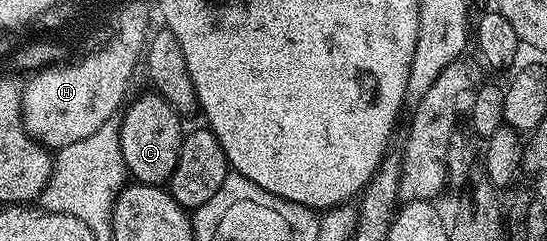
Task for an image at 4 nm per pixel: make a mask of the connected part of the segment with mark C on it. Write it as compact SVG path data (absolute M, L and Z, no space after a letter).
M149 91L143 97L125 106L118 125L120 151L124 155L127 174L140 185L161 185L169 182L180 155L184 128L178 120L180 114L157 91Z

